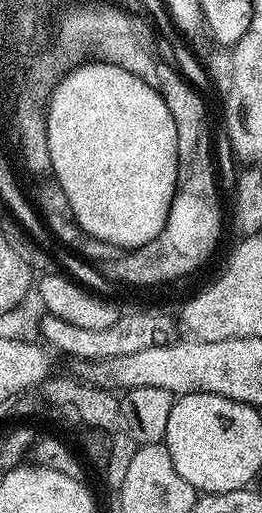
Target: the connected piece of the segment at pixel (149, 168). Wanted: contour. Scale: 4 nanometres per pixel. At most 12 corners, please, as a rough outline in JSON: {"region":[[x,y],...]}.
{"region":[[81,65],[46,108],[84,235],[165,230],[181,135],[151,84]]}

